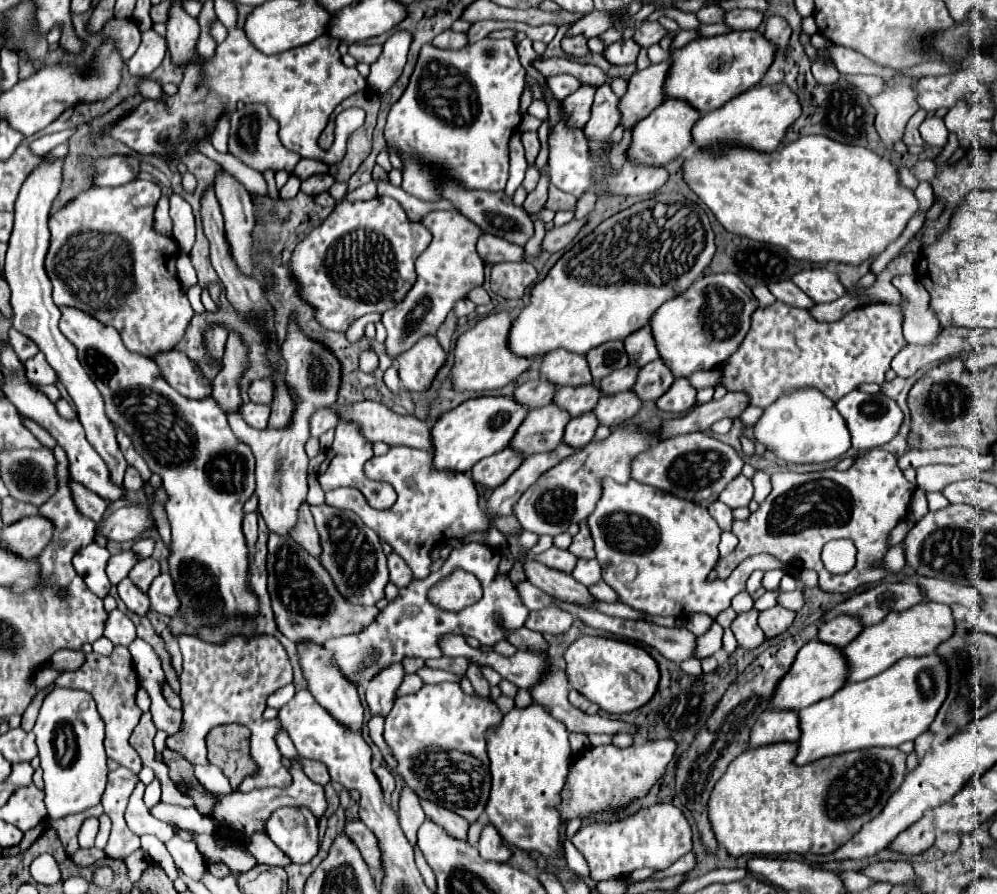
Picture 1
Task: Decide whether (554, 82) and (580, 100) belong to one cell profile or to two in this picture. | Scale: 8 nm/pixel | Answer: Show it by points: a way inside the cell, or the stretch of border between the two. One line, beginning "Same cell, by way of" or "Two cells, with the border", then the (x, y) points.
Two cells, with the border (561, 103), (569, 95), (571, 95), (571, 93), (575, 93), (576, 90), (579, 90), (581, 88), (581, 85), (584, 84)

